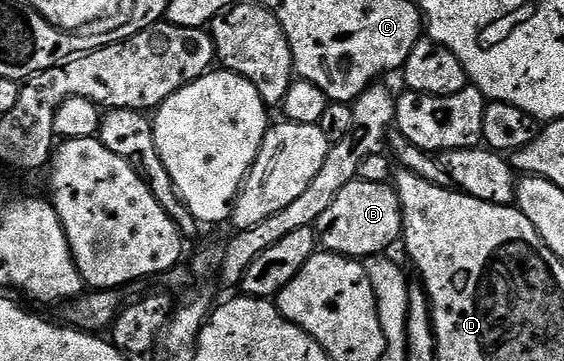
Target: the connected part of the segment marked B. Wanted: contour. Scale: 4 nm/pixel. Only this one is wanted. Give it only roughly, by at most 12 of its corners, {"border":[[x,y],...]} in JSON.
{"border":[[347,182],[319,214],[317,243],[338,256],[388,253],[402,239],[392,183]]}

